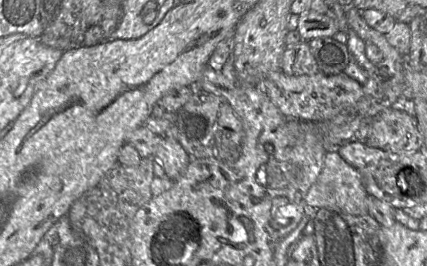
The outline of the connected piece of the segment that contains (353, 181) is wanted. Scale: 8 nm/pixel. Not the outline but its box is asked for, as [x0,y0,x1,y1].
[304,149,368,216]

